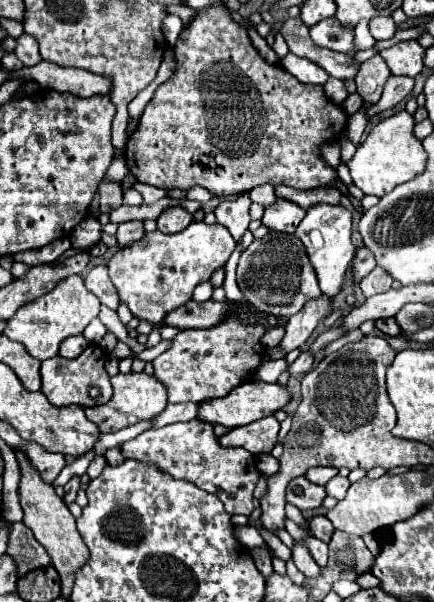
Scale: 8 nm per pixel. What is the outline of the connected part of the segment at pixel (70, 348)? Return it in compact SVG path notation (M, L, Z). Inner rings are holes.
M74 335L74 337L68 337L68 339L60 345L60 353L58 353L58 355L66 357L66 359L74 359L74 357L78 357L86 347L88 347L88 341L84 339L84 335Z

